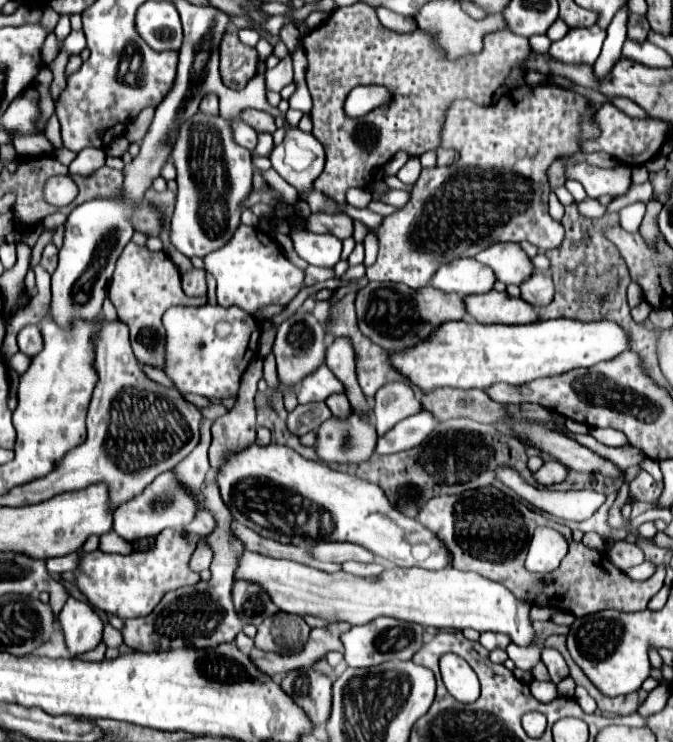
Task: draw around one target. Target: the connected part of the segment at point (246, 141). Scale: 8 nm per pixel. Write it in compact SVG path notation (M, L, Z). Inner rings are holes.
M241 117L231 119L229 125L231 125L231 131L233 131L233 139L235 139L235 143L239 143L241 147L253 151L255 145L257 145L257 133L253 131L253 127L249 127Z

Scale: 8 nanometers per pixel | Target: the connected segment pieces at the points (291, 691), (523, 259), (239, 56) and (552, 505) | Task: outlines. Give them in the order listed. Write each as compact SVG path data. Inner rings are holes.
M313 667L289 671L281 681L283 691L307 711L313 723L323 725L331 711L331 679Z
M497 243L475 257L479 263L493 269L495 279L505 285L519 285L533 273L529 257L517 247L517 243Z
M227 31L221 41L221 79L231 89L241 89L255 75L257 51L239 43L233 31Z
M499 469L497 477L535 507L571 523L589 519L605 503L605 495L597 491L539 491L527 485L513 469Z

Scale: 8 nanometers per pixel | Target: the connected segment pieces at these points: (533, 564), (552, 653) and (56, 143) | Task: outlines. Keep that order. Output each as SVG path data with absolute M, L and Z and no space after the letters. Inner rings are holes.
M537 527L529 545L525 569L539 575L551 573L561 565L567 551L569 543L559 531L551 527Z
M545 647L545 649L541 651L541 659L543 659L543 663L547 665L547 671L549 671L551 683L555 683L555 685L557 685L557 683L559 683L559 681L563 681L565 677L569 677L569 669L567 669L565 659L561 657L561 653L559 653L559 651Z
M55 114L52 115L47 122L46 137L49 139L49 141L56 149L63 148L61 133L60 133L60 123Z

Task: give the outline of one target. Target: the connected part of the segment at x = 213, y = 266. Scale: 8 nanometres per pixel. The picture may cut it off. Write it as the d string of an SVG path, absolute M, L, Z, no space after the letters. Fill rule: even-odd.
M239 225L233 239L203 261L207 273L217 279L217 303L221 307L241 307L249 315L267 305L287 305L303 287L303 271L291 265L275 239L259 227Z

